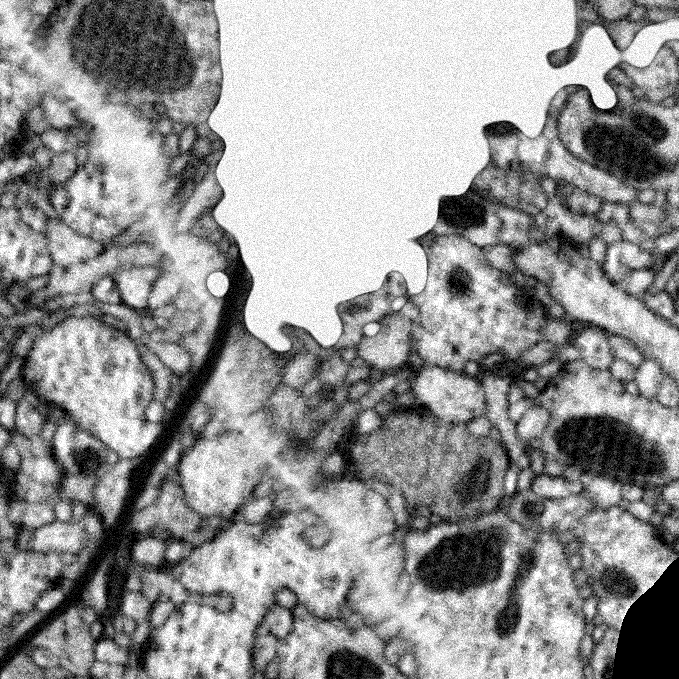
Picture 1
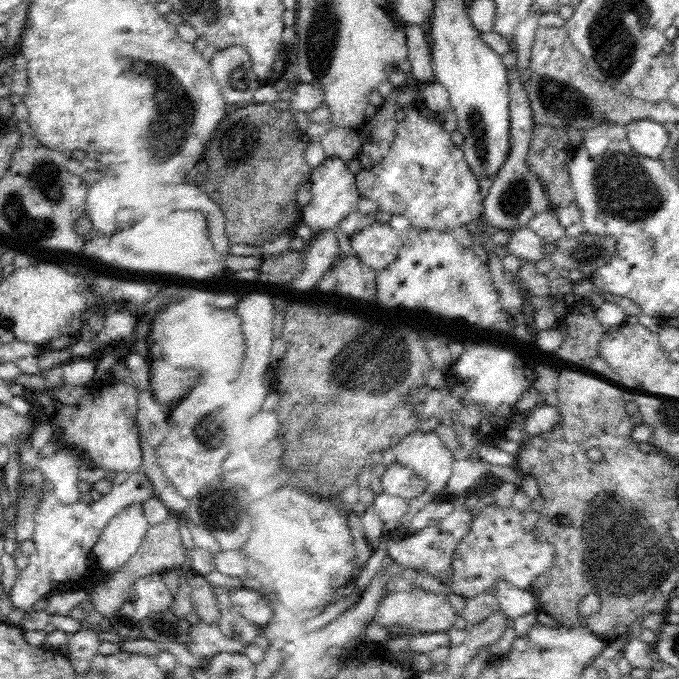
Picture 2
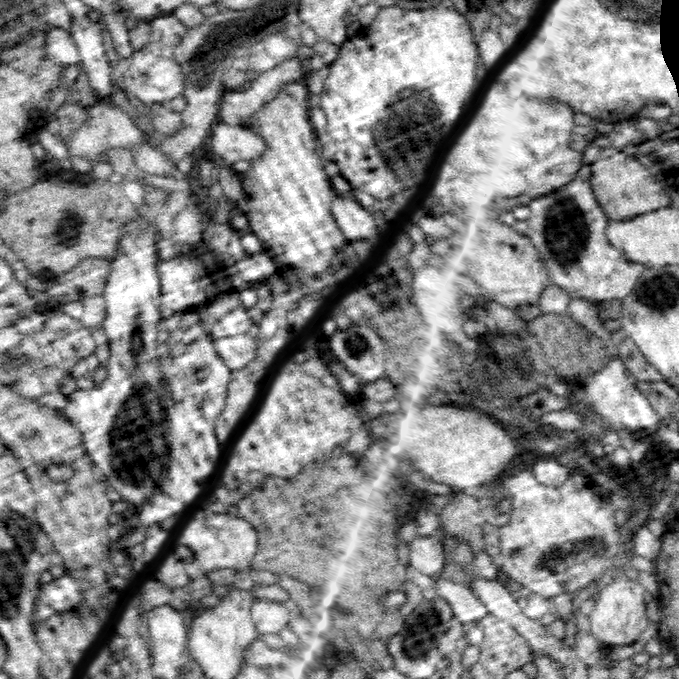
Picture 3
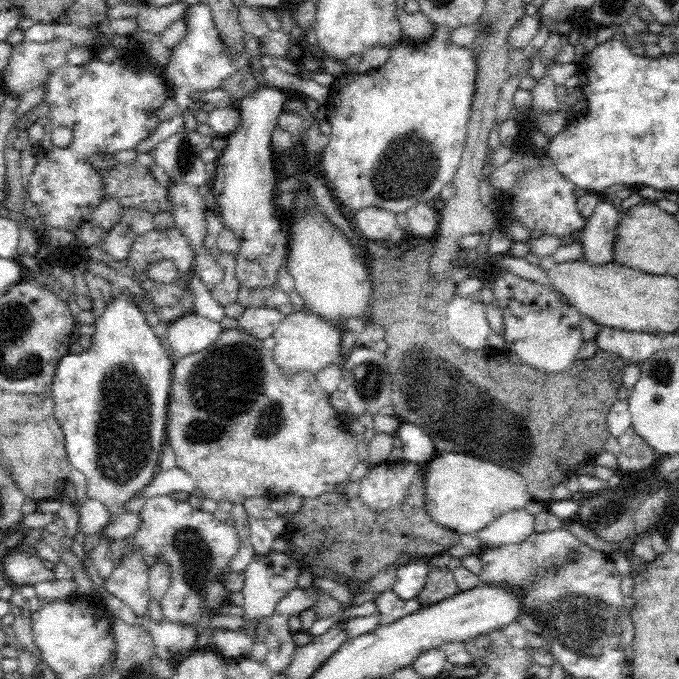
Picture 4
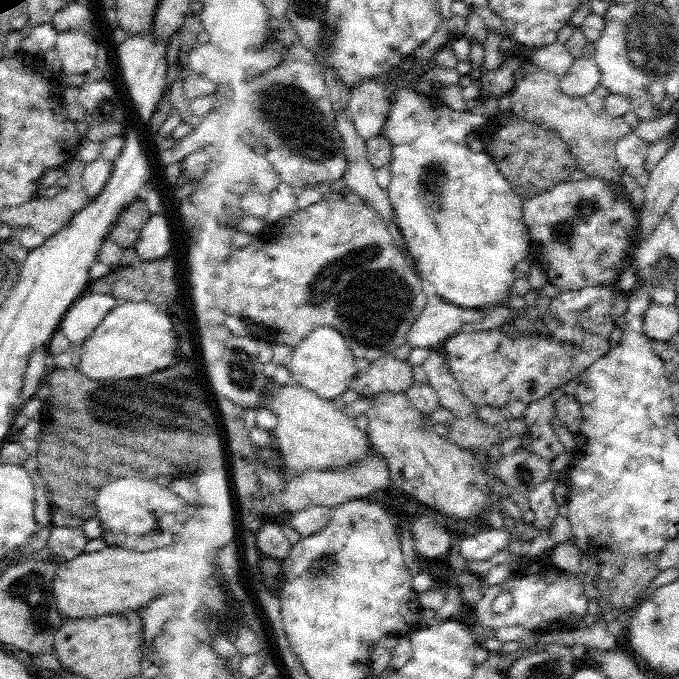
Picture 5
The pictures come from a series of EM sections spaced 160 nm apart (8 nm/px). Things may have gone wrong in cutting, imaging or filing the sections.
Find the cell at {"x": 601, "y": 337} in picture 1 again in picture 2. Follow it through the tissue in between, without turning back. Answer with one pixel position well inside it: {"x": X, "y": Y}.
{"x": 417, "y": 45}

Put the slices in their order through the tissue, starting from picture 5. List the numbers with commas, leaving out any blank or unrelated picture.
5, 4, 3, 2, 1

